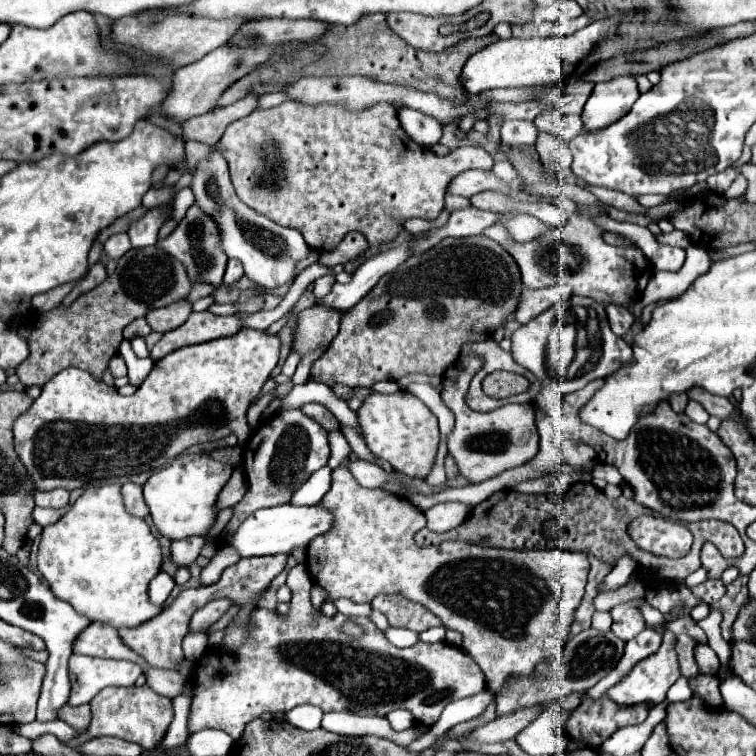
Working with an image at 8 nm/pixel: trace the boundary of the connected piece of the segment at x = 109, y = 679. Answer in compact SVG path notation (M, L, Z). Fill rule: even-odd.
M86 655L70 657L70 699L68 705L84 705L104 687L132 687L142 669L132 661L122 659L98 659Z

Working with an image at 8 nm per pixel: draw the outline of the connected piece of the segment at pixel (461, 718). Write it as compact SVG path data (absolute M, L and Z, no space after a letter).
M486 689L486 691L480 691L480 693L472 695L472 697L468 697L468 699L452 701L452 703L442 711L440 719L438 719L434 725L430 725L428 731L406 747L408 753L414 755L414 753L426 749L426 745L434 745L450 727L454 727L454 725L458 725L458 723L464 723L464 721L480 715L480 713L488 707L488 703L490 703L492 699L494 699L494 693L492 693L490 689Z

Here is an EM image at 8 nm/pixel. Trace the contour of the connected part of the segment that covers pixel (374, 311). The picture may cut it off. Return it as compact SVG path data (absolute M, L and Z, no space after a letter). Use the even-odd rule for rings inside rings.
M486 235L448 237L422 255L404 261L394 273L388 273L374 289L346 311L340 319L340 333L332 345L312 363L310 377L324 385L372 387L378 381L398 381L410 373L442 375L460 353L460 347L470 341L484 341L502 321L516 309L522 293L522 281L514 257Z

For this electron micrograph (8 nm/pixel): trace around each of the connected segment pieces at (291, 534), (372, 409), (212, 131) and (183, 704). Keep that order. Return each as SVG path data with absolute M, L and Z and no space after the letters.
M278 505L268 509L258 509L252 513L238 531L230 537L228 545L238 551L240 557L260 557L260 555L276 555L276 553L292 553L294 547L306 549L310 539L320 533L326 533L332 527L332 517L326 509L312 507L296 507L296 505Z
M374 391L364 399L356 415L366 447L374 457L386 459L396 471L408 477L428 477L438 451L438 419L422 401L418 401L418 397L406 391L398 391L394 395Z
M256 95L254 97L244 97L236 101L234 105L226 107L216 107L210 113L202 117L194 117L182 125L182 141L200 141L206 145L216 145L220 137L224 135L226 127L242 117L246 117L250 111L256 109Z
M178 695L178 697L174 697L172 701L174 701L174 703L180 703L180 707L176 707L176 711L174 711L174 721L170 723L168 731L164 733L164 739L162 739L160 745L158 745L158 747L162 747L162 749L178 747L178 745L182 745L182 741L188 739L188 735L186 735L186 715L188 715L190 701L192 701L192 699Z

